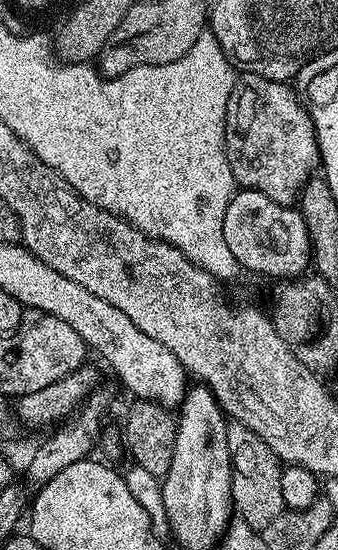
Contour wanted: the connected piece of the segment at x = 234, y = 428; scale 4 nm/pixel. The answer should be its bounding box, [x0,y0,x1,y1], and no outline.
[227,424,286,531]

